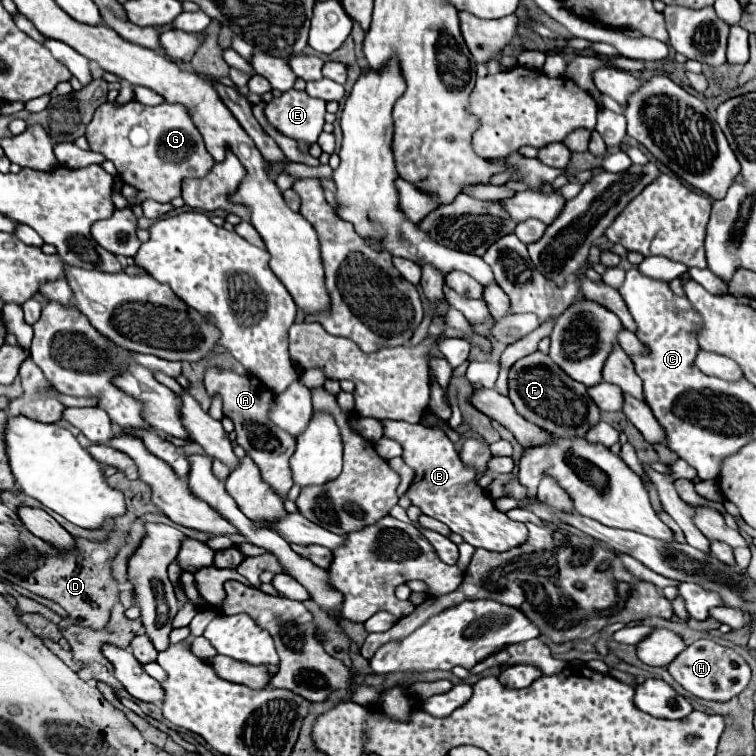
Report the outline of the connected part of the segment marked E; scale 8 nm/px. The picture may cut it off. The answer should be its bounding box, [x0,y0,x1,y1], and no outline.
[265,89,325,147]

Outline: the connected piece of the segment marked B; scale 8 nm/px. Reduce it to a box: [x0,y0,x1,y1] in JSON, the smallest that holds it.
[383,420,527,551]

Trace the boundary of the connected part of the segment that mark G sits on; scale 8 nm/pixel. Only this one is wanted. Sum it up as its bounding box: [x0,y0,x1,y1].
[85,101,215,207]

